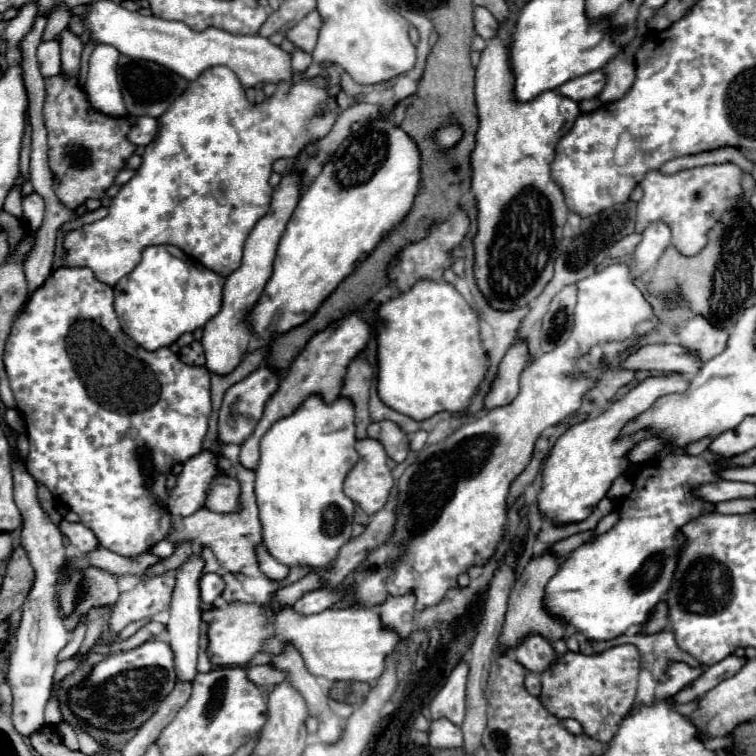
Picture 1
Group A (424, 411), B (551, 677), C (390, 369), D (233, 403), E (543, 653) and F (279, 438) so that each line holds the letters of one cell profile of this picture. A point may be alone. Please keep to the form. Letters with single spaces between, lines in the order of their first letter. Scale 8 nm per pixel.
A C
B
D
E
F

